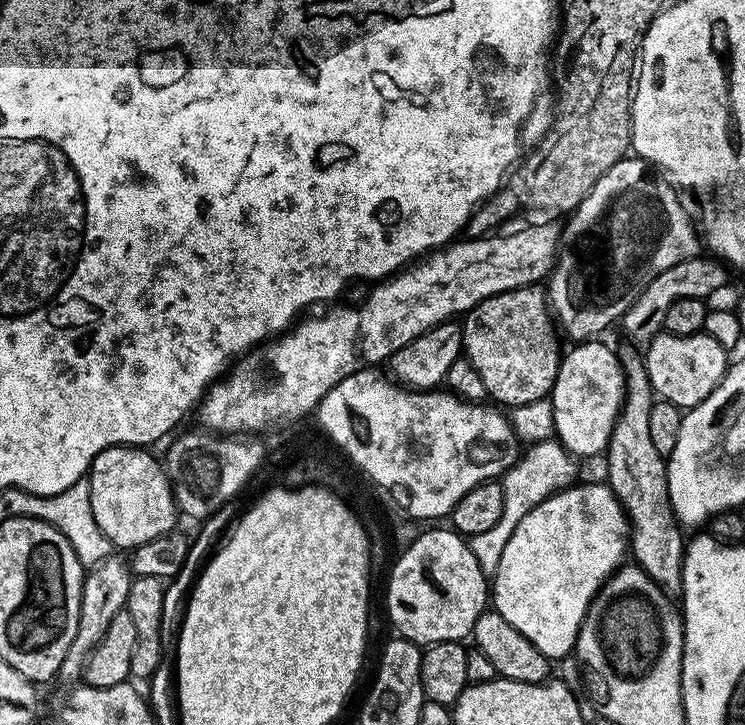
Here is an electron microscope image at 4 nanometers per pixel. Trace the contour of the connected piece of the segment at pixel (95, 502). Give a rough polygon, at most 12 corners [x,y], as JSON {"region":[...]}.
{"region":[[115,444],[86,477],[94,522],[117,549],[177,527],[165,465]]}

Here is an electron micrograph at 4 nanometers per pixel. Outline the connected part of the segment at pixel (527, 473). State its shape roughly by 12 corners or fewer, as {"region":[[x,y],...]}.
{"region":[[559,441],[529,445],[504,473],[503,514],[469,539],[493,577],[518,522],[577,481]]}

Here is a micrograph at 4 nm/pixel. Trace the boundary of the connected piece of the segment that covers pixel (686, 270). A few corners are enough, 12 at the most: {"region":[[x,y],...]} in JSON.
{"region":[[697,254],[640,291],[622,317],[636,346],[662,331],[678,298],[714,295],[729,269]]}

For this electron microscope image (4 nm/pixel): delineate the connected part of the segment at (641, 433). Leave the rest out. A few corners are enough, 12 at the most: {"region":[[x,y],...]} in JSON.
{"region":[[619,349],[624,404],[606,483],[630,525],[635,563],[683,593],[686,536],[668,466],[650,439],[643,355]]}

